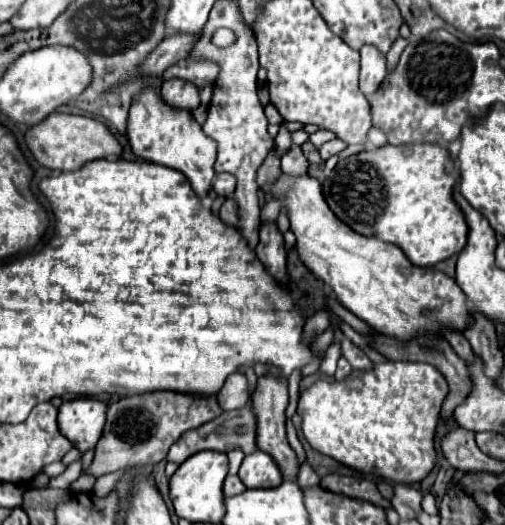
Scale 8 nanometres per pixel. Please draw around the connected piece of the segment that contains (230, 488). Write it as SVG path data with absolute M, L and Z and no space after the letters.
M229 475L227 479L225 479L225 487L223 487L223 491L225 491L225 497L231 497L231 495L237 495L237 493L243 493L247 487L241 483L241 479L237 477L237 475Z

